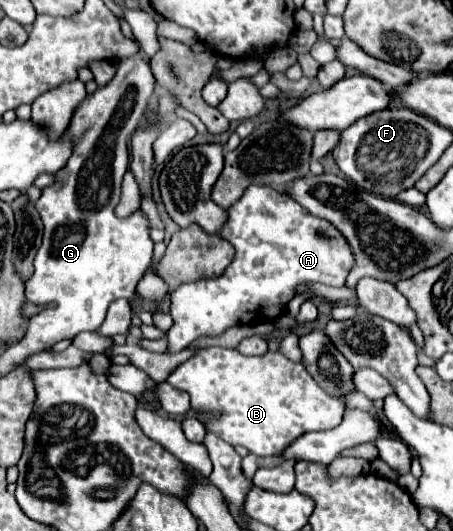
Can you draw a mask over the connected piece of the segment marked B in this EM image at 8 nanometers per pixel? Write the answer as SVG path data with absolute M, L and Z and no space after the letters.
M204 348L198 350L192 358L182 362L168 378L174 388L184 390L192 398L192 406L198 410L204 410L208 414L214 414L218 410L218 418L214 416L214 422L208 418L200 418L206 428L212 432L218 432L222 440L228 444L240 444L246 446L256 456L274 456L282 454L298 436L314 430L328 430L340 424L344 414L344 404L324 392L316 380L306 372L302 364L294 364L292 360L286 360L280 352L266 352L262 356L244 356L238 350L226 350L226 348Z

